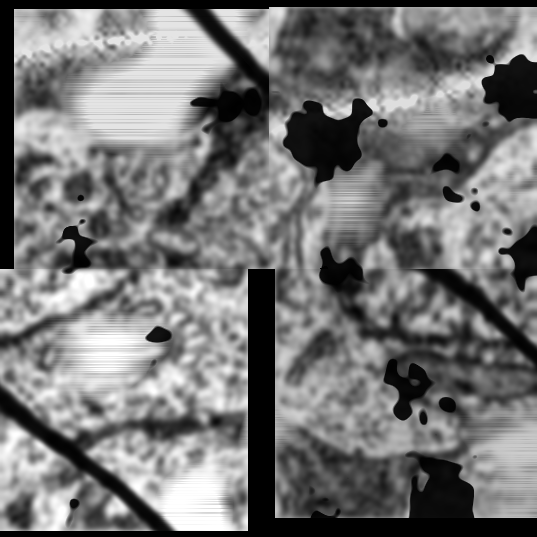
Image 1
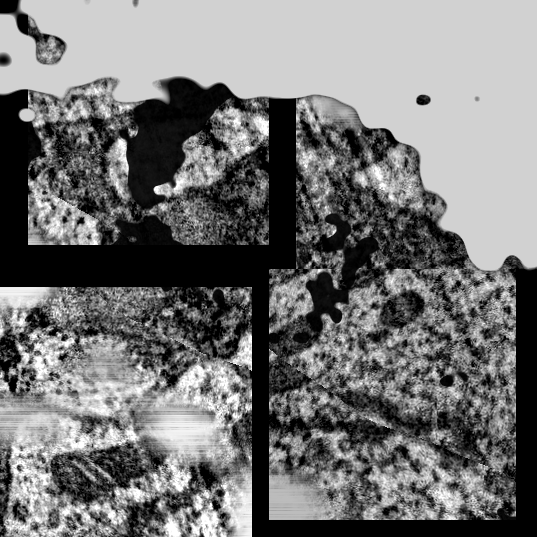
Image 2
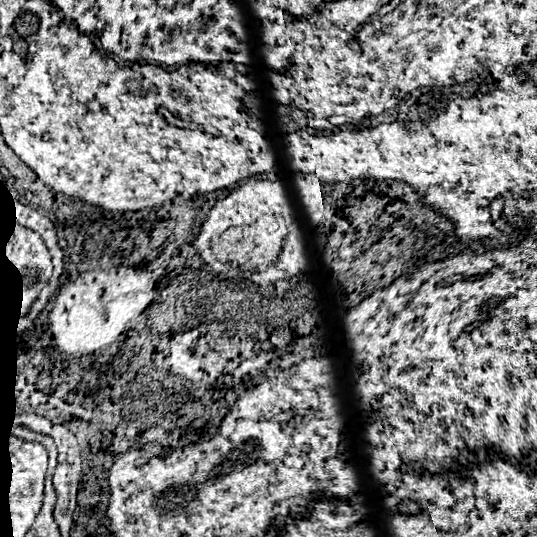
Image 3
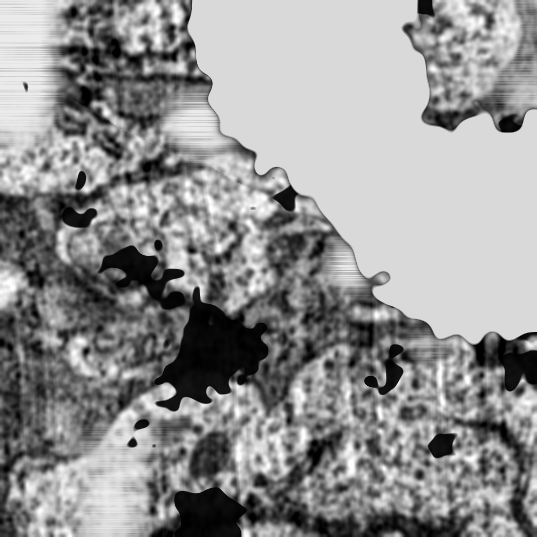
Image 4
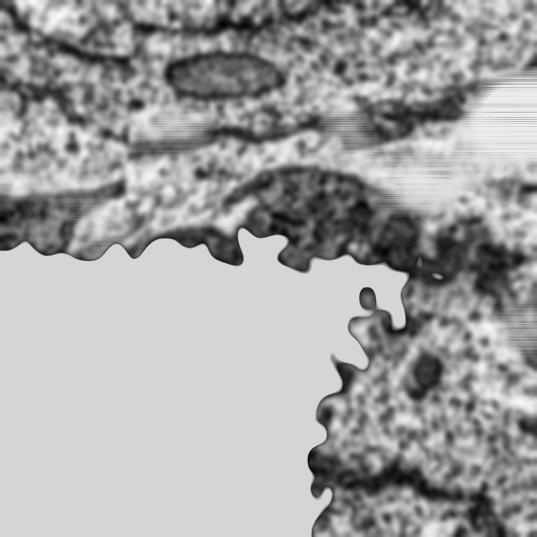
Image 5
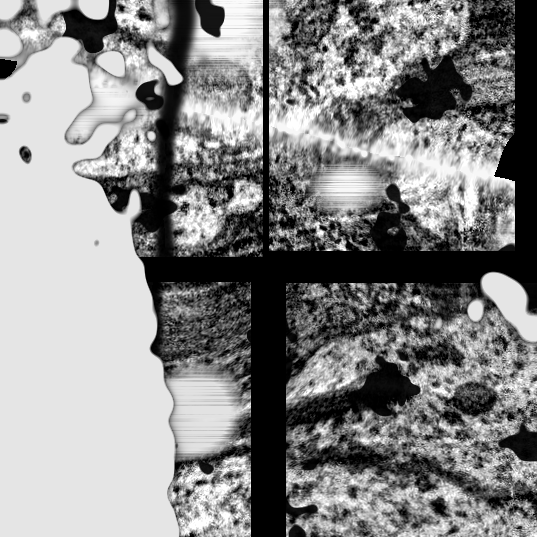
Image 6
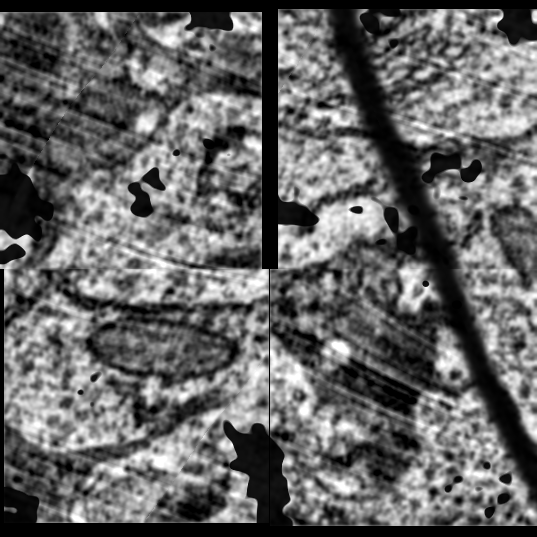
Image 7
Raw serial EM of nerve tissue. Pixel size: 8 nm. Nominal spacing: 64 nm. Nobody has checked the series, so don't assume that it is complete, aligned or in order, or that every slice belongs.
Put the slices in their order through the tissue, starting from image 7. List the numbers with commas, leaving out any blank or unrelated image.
7, 1, 4, 3, 5, 2, 6

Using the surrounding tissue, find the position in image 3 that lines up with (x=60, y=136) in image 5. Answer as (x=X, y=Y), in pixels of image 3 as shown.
(x=170, y=142)

